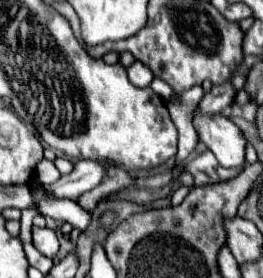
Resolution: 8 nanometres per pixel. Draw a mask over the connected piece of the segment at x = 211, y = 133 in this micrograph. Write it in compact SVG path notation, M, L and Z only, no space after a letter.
M192 111L192 125L200 137L200 141L216 155L222 167L242 167L244 165L244 145L246 139L242 131L222 115L212 115L198 111L194 117Z

